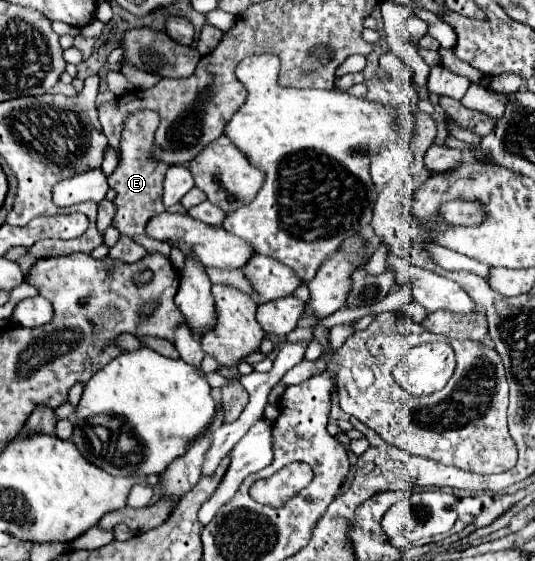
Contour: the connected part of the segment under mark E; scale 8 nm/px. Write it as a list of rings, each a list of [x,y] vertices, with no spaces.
[[[148,109],[135,112],[127,117],[120,138],[122,160],[120,160],[118,168],[114,170],[114,174],[108,178],[108,184],[110,184],[110,188],[116,190],[114,204],[118,208],[112,226],[116,226],[120,230],[120,234],[126,234],[134,242],[142,244],[148,252],[160,252],[160,254],[168,256],[170,254],[168,242],[154,240],[144,230],[146,224],[148,224],[148,220],[152,216],[164,212],[164,204],[162,204],[162,182],[164,182],[166,166],[162,162],[156,162],[156,160],[150,158],[152,146],[154,146],[154,132],[158,128],[158,122],[160,122],[158,114]]]

